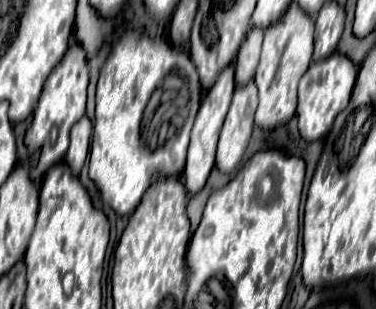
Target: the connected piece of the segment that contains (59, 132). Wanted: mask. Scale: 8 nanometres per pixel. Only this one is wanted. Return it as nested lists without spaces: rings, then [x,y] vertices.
[[[71,44],[61,58],[61,62],[51,70],[51,74],[45,80],[39,104],[35,108],[35,116],[31,122],[31,128],[27,130],[25,142],[31,152],[39,148],[37,166],[31,172],[33,180],[41,180],[43,174],[49,170],[49,166],[63,162],[63,156],[69,146],[69,130],[71,126],[85,114],[85,100],[87,100],[87,84],[89,84],[89,66],[85,58],[85,50],[79,44]]]

